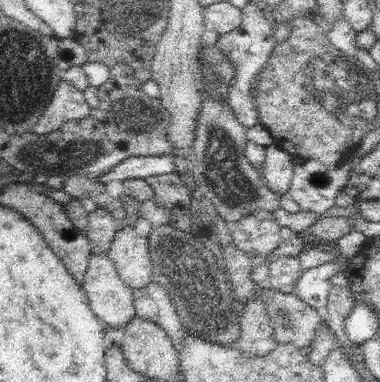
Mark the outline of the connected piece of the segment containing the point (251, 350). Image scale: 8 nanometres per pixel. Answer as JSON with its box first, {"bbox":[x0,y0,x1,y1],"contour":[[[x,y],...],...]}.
{"bbox":[236,291,278,357],"contour":[[[260,291],[245,304],[244,313],[239,317],[239,326],[240,335],[236,345],[246,357],[264,357],[274,351],[278,343]]]}

